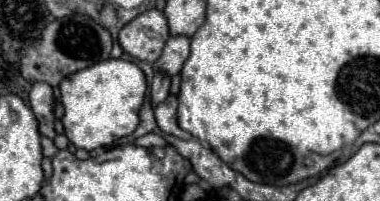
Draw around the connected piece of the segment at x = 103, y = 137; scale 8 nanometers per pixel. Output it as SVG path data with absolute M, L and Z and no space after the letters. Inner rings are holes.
M107 59L65 77L59 85L61 105L65 115L61 119L67 139L85 151L107 147L115 139L131 135L139 123L139 107L145 99L147 83L143 71L125 59Z

